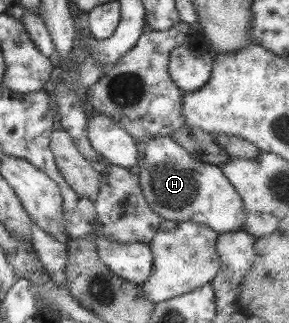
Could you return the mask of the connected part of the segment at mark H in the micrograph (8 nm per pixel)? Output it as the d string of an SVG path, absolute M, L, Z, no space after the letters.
M169 135L148 136L139 149L143 152L143 159L138 161L140 184L143 196L149 208L158 214L162 221L195 222L209 226L219 235L235 231L242 231L246 214L241 196L237 194L230 180L222 173L219 166L199 160L196 156L189 154L176 140Z

